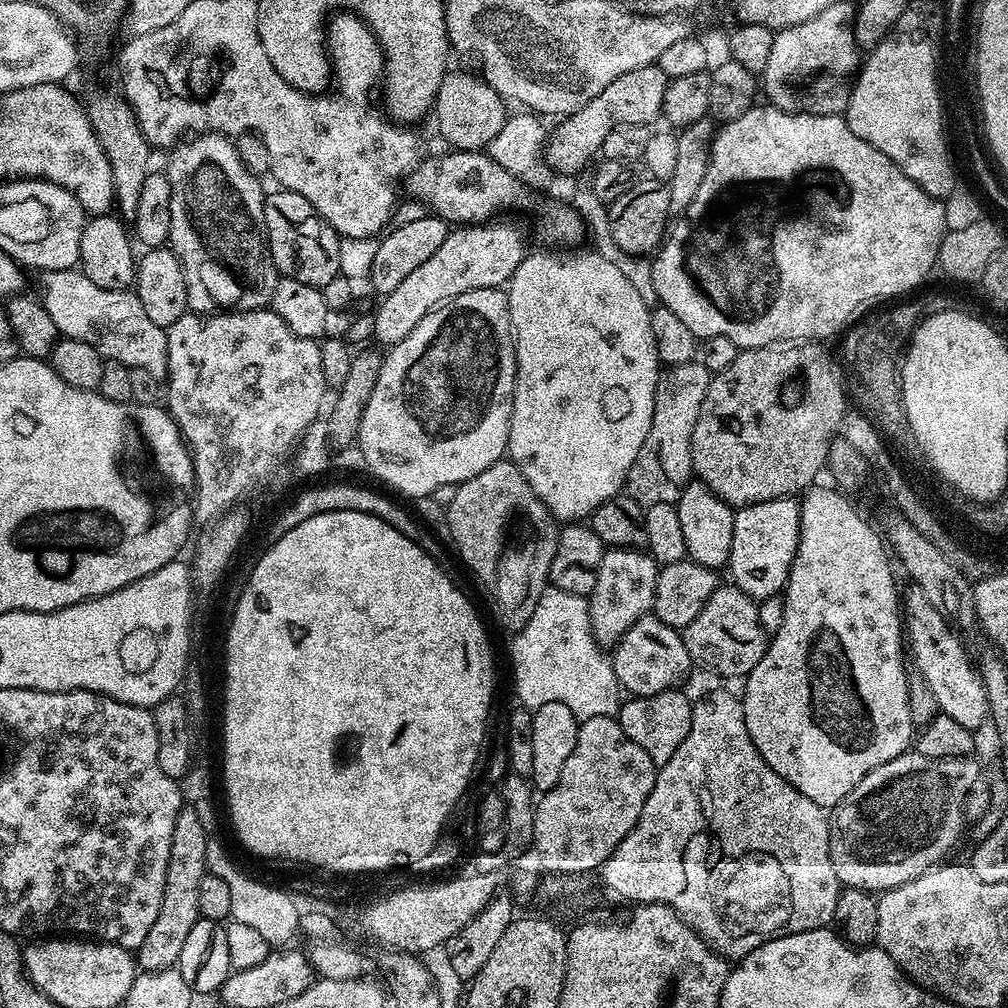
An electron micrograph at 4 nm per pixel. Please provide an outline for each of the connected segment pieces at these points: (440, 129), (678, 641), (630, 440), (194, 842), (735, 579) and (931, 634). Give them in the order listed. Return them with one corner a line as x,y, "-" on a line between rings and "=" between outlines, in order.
449,70
438,86
434,117
435,131
446,140
449,149
462,152
479,152
487,149
491,139
498,135
510,117
509,105
479,75
=
654,614
643,616
630,626
630,630
626,630
626,634
622,634
616,647
611,649
610,659
621,689
632,696
649,696
671,688
679,689
688,671
694,668
683,635
677,629
666,626
666,622
=
548,250
552,252
532,252
529,251
525,255
524,260
518,266
518,270
514,270
512,279
506,288
508,297
508,317
512,320
512,338
516,346
516,389
512,391
512,417
510,418
510,434
508,435
508,451
512,463
518,466
518,470
522,470
522,474
526,478
526,482
530,482
530,490
534,490
537,498
548,507
553,517
560,522
584,522
591,517
592,511
598,506
602,506
602,502
606,502
610,498
621,495
622,489
625,487
628,471
630,466
634,466
634,458
638,458
638,450
642,450
642,442
646,442
646,434
650,434
650,422
654,414
654,394
656,393
656,384
660,380
662,365
656,347
654,346
654,334
650,334
650,304
644,301
642,293
636,289
636,284
615,264
612,260
607,260
600,252
580,252
584,250
=
181,807
178,818
174,818
174,834
170,834
170,862
166,866
162,906
158,909
158,918
154,918
154,926
150,926
142,946
134,952
137,965
145,972
161,972
177,967
182,945
186,942
186,934
190,934
194,922
201,919
198,910
198,882
202,882
208,867
206,842
210,836
204,828
206,822
198,815
195,807
=
795,499
747,504
734,518
734,546
730,546
726,565
727,571
732,571
731,583
757,602
783,593
799,541
800,506
=
912,586
909,587
909,592
906,591
903,593
902,596
902,624
903,627
906,629
906,644
907,647
910,649
910,660
916,663
915,671
919,673
919,675
923,676
924,680
930,686
930,690
934,690
934,698
938,698
938,706
940,707
941,713
945,716
949,716
950,718
954,718
954,722
958,722
961,726
966,726
967,728
976,730
979,729
978,726
980,723
987,721
989,719
990,713
988,710
988,695
986,694
986,690
984,689
984,684
980,680
979,671
974,667
974,660
968,657
968,652
966,649
960,645
960,640
958,637
955,636
957,633
954,631
953,625
946,619
946,617
940,613
938,610
934,610
934,606
930,606
930,598
926,598
922,594
922,590
918,587

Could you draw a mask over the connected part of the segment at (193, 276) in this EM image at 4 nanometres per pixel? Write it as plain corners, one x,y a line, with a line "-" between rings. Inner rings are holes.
201,132
191,137
192,144
182,142
171,149
172,157
168,160
166,175
170,182
170,234
168,244
173,252
180,259
180,265
186,278
186,290
188,291
188,306
196,314
212,314
217,310
235,310
245,312
255,308
267,308
272,303
274,286
278,279
276,267
272,264
272,255
268,249
268,236
264,232
264,198
265,189
260,189
261,181
244,168
243,162
239,157
235,143
229,137
219,132

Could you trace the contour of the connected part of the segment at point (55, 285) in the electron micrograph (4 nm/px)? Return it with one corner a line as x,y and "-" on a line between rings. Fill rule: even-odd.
76,268
46,272
39,277
38,299
46,314
54,318
61,337
86,342
98,350
105,360
122,362
127,368
146,370
163,381
168,375
168,334
150,322
135,291
102,290
86,274

